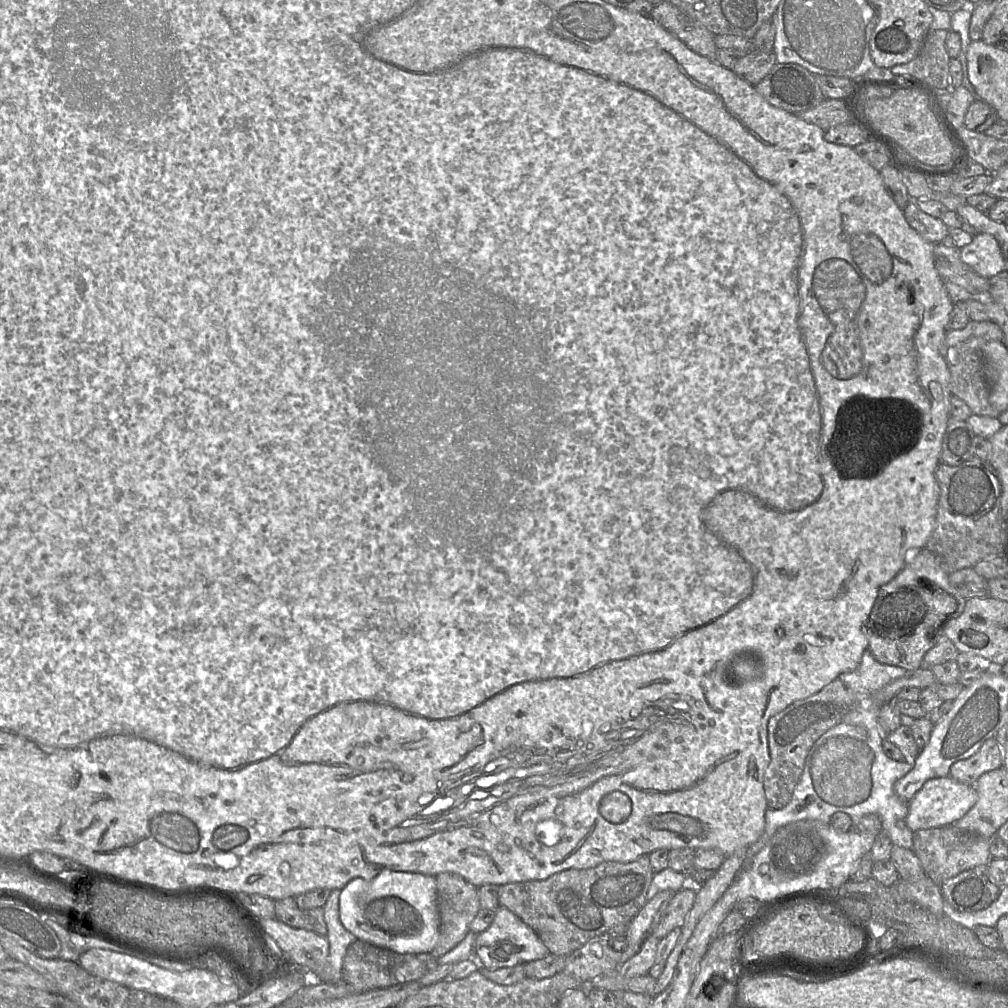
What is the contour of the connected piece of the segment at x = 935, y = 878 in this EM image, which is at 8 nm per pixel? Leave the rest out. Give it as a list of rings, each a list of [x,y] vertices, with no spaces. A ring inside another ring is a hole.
[[[945,825],[942,827],[937,827],[937,828],[930,828],[930,829],[924,829],[924,830],[918,830],[913,832],[913,836],[912,836],[912,841],[913,841],[913,852],[915,853],[915,855],[919,858],[922,868],[925,872],[925,874],[937,885],[941,885],[944,881],[946,881],[949,878],[952,878],[956,875],[958,875],[959,873],[980,866],[980,865],[984,865],[984,864],[988,864],[990,862],[991,855],[990,855],[990,843],[992,841],[993,838],[998,837],[997,834],[995,836],[993,836],[992,838],[983,838],[983,837],[978,837],[976,835],[971,835],[968,834],[960,829],[958,829],[957,827],[955,827],[954,825]]]

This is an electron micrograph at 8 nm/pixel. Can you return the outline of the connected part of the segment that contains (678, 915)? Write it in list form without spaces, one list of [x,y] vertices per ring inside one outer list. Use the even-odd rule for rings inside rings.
[[[687,885],[676,892],[667,908],[662,913],[657,926],[652,929],[650,934],[658,939],[662,939],[673,929],[682,927],[686,916],[694,904],[696,890],[696,887]]]

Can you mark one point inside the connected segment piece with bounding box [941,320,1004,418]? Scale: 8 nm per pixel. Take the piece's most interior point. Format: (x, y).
(962, 350)

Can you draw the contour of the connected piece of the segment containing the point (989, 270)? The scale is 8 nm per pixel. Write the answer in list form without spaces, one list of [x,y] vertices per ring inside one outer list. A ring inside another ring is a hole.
[[[978,233],[972,241],[959,249],[961,260],[970,266],[978,275],[990,279],[1005,270],[1005,262],[997,240],[987,233]]]

